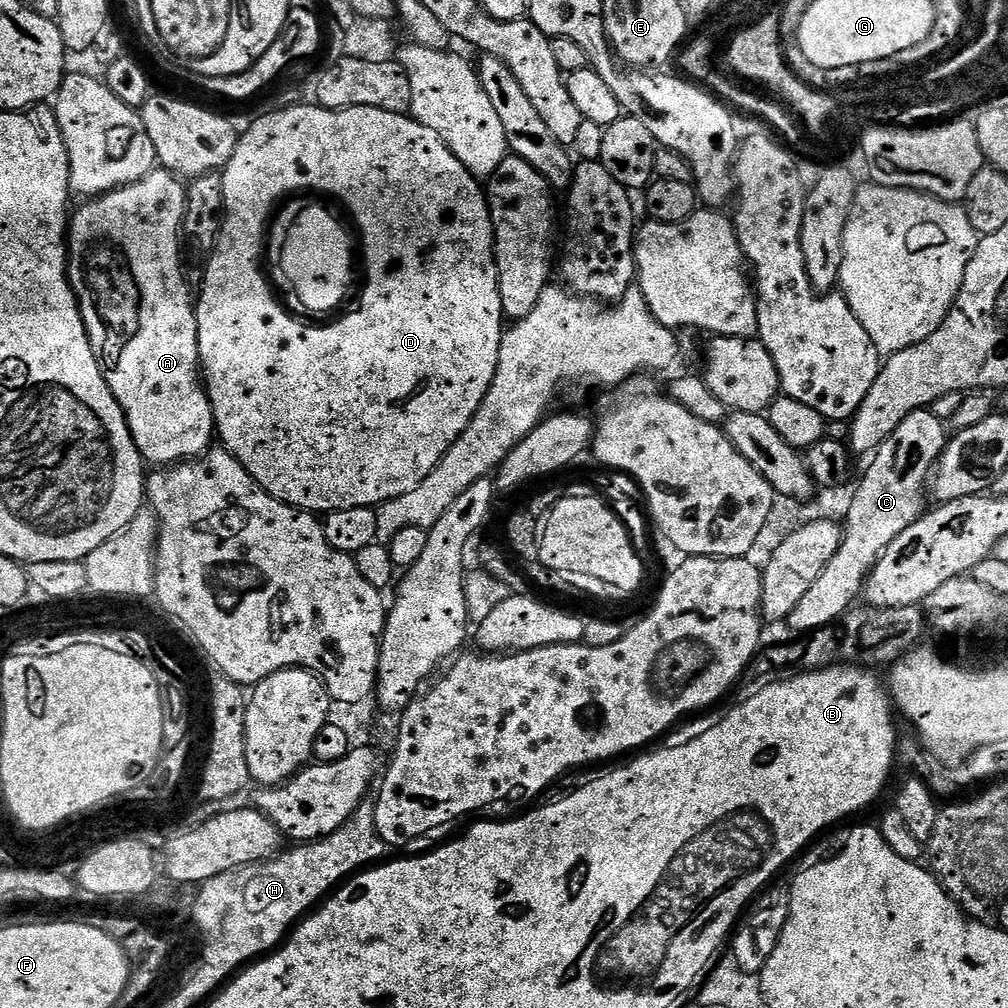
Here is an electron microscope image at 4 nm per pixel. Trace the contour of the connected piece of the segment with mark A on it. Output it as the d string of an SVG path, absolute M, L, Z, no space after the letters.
M154 170L146 178L142 178L138 182L133 184L127 184L125 188L115 188L112 192L105 192L103 196L97 196L95 198L88 198L83 201L84 204L80 209L73 211L70 216L70 223L68 225L68 280L72 284L73 290L76 292L76 301L80 303L80 313L84 319L84 325L88 331L88 340L92 343L92 348L96 351L96 355L100 361L101 368L104 369L104 377L106 382L110 386L110 390L114 394L114 398L118 402L118 406L122 406L124 411L124 417L126 422L130 426L130 434L134 438L134 442L138 446L141 456L144 457L145 461L152 466L171 466L181 462L187 462L189 460L197 459L204 455L208 451L210 445L214 440L214 433L216 431L216 419L212 413L212 403L208 397L208 390L204 387L202 379L202 369L200 366L200 355L198 354L198 322L196 321L196 305L194 303L194 292L188 289L188 280L184 277L184 268L180 265L180 256L182 257L182 233L180 227L184 221L184 211L188 205L188 189L185 181L181 177L173 176L172 173L163 170Z

